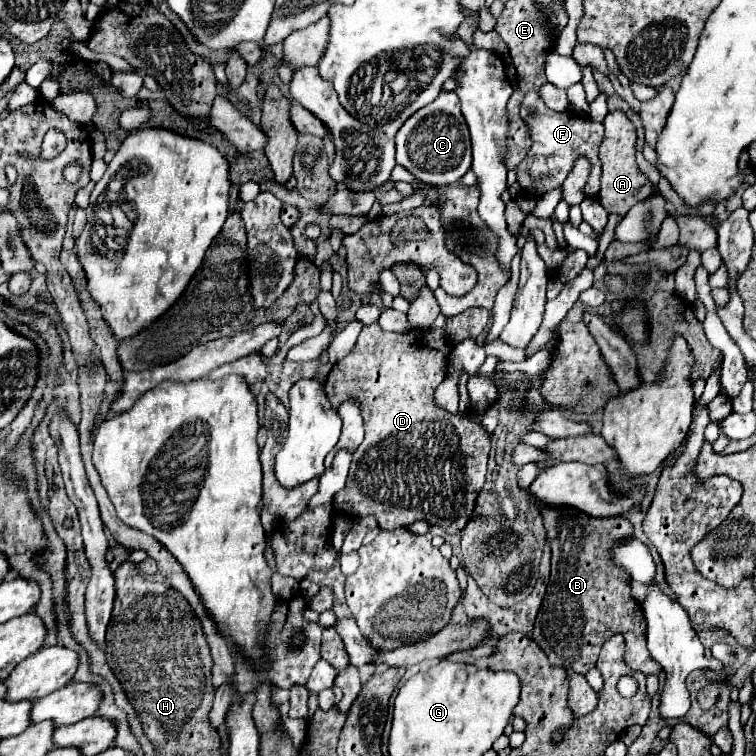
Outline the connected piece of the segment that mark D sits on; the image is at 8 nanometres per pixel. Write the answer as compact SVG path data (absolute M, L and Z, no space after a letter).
M470 308L464 310L462 314L456 314L456 316L452 316L452 318L446 318L444 328L440 328L440 330L408 330L408 332L404 332L404 334L384 332L384 330L380 330L378 322L374 322L374 324L362 328L362 332L360 332L360 336L358 336L358 340L356 340L352 352L350 352L346 358L342 358L340 362L336 362L336 364L332 366L332 372L328 374L326 384L324 384L328 400L332 402L334 408L338 408L338 404L344 402L344 398L352 398L352 396L354 396L356 400L360 400L360 410L362 410L364 428L366 428L366 436L364 436L362 444L360 444L360 446L356 448L356 452L354 452L354 460L352 460L352 466L350 466L348 482L346 482L346 486L334 496L334 508L336 508L336 510L340 510L340 512L344 512L346 516L352 516L352 518L362 518L362 516L374 514L376 520L378 520L378 524L380 524L384 530L388 530L388 528L400 528L402 524L412 524L412 522L418 522L418 520L426 520L426 522L430 522L432 526L438 524L446 534L458 534L458 532L462 532L462 528L464 528L464 526L468 524L468 520L472 518L472 512L474 512L474 506L476 506L476 496L478 496L478 492L480 492L480 488L482 488L482 484L484 484L486 462L488 462L488 452L490 452L492 434L490 434L482 424L474 422L474 420L470 418L470 414L460 414L460 412L458 412L458 414L450 414L450 412L446 412L444 408L440 408L440 406L436 404L436 400L434 400L434 390L438 388L438 384L440 384L440 382L444 380L444 376L446 376L446 362L448 362L448 356L450 356L454 344L458 344L458 342L462 342L462 340L466 340L466 338L476 338L476 336L484 330L488 316L490 316L490 312L484 308Z

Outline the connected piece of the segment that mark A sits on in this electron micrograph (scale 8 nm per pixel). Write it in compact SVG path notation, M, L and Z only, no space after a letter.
M622 110L610 112L604 118L604 140L600 144L600 162L602 162L602 188L600 188L600 204L614 214L624 216L636 202L646 200L654 186L646 178L646 174L636 164L636 126Z

